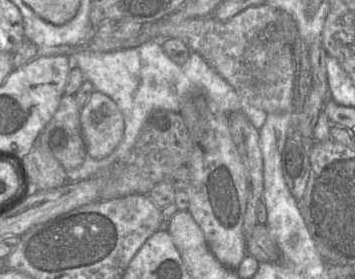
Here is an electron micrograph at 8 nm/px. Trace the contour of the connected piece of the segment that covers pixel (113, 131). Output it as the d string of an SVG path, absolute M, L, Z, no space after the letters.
M95 90L80 110L80 125L87 155L94 159L108 156L123 139L123 115L100 91Z

